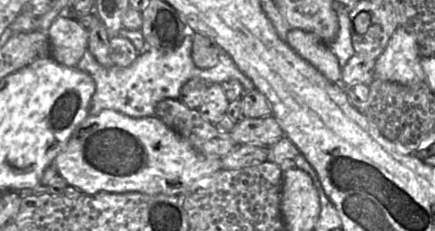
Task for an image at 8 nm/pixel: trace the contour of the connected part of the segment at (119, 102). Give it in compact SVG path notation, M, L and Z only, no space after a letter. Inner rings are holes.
M189 32L176 49L172 51L143 49L127 67L117 65L103 67L86 49L76 67L89 74L95 84L88 115L97 115L102 110L110 109L134 118L153 116L158 102L166 98L178 99L183 84L193 77L203 78L208 84L220 84L235 79L241 83L243 92L255 89L253 82L237 68L231 57L219 46L218 51L221 55L216 66L205 69L196 67L191 56L192 44L193 37Z

